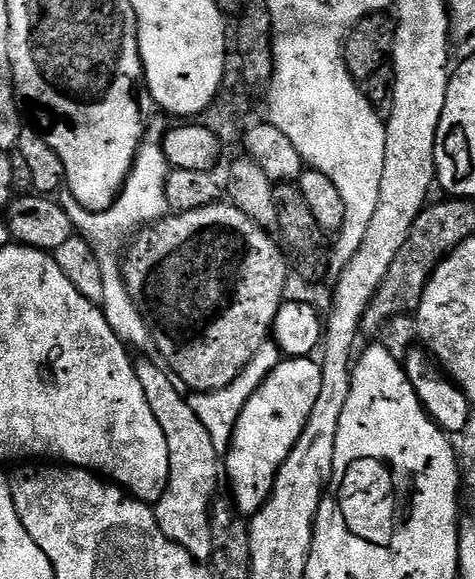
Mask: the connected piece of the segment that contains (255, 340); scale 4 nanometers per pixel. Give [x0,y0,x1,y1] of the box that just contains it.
[122,201,292,392]

